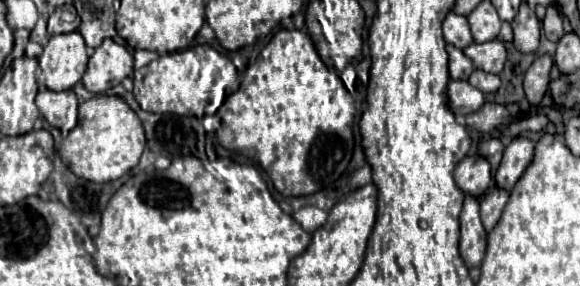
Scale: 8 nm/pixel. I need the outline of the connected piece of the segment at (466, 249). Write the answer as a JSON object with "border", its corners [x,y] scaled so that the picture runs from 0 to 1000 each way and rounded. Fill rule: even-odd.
{"border":[[[807,682],[793,745],[793,899],[803,934],[828,934],[838,885],[838,808],[828,773],[824,696]]]}

